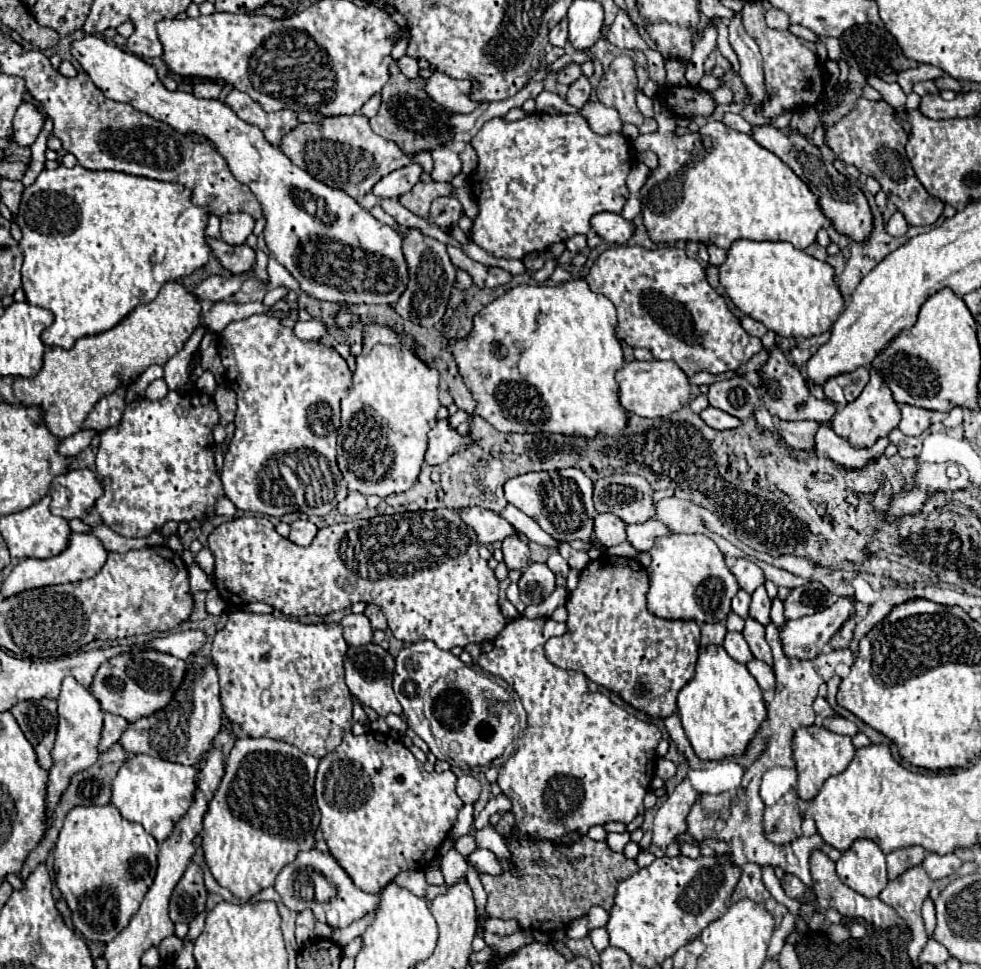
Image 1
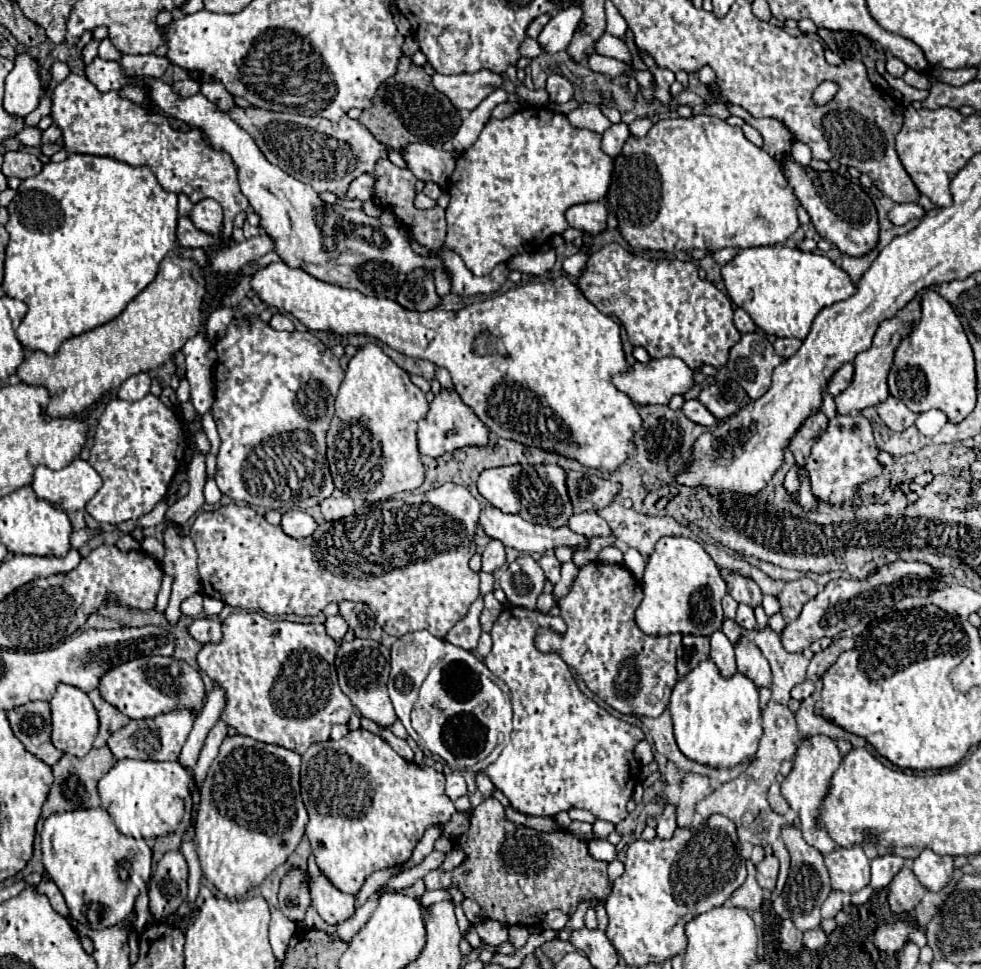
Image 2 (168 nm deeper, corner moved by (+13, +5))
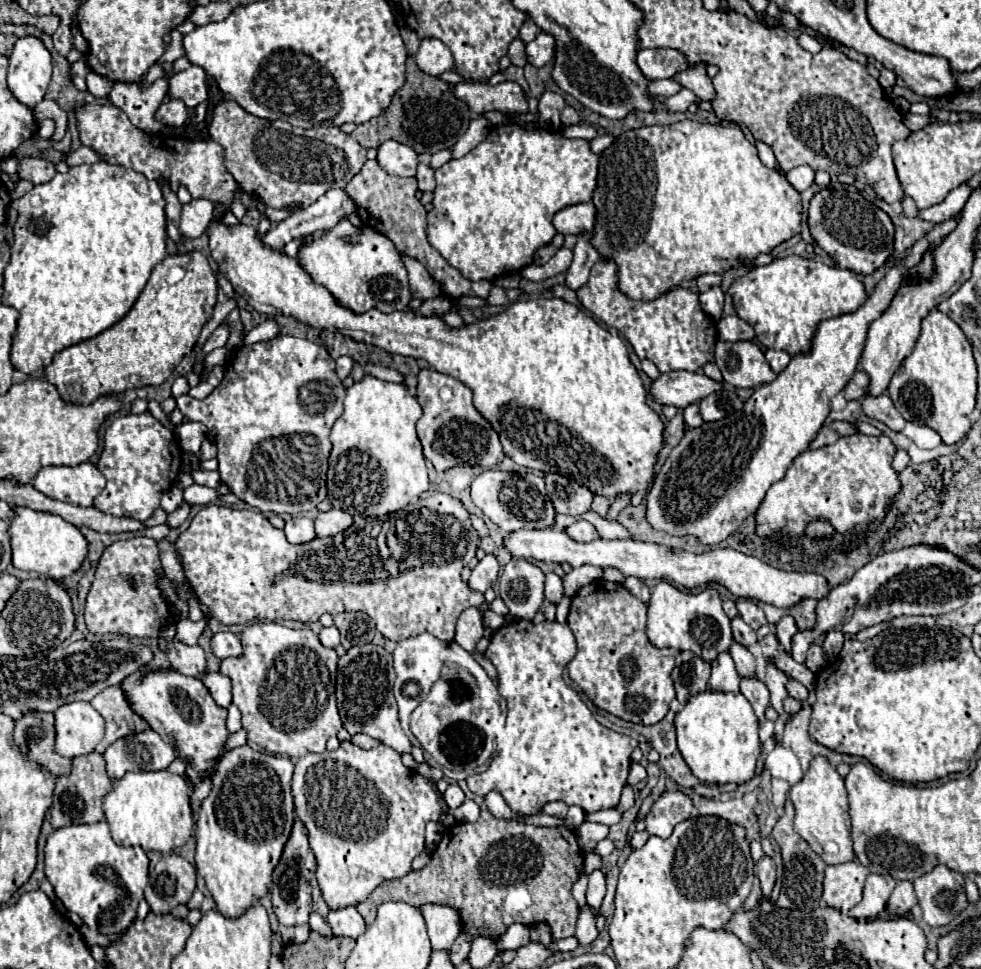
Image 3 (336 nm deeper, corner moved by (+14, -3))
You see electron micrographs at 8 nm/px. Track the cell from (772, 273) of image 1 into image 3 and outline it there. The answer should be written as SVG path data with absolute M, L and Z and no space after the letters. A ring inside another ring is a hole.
M788 256L768 266L756 266L736 278L728 292L736 314L754 328L756 342L766 348L786 350L790 356L810 348L810 338L820 320L856 312L866 300L864 286L854 272L802 256Z

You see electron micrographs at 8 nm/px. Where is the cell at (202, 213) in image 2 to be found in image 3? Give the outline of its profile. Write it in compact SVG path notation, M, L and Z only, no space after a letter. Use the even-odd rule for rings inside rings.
M192 200L182 206L180 232L186 238L200 238L214 218L214 204L210 200Z

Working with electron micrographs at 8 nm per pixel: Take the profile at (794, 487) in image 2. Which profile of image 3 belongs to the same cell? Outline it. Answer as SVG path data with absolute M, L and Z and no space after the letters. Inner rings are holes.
M850 434L830 446L802 452L786 476L770 486L756 514L756 532L760 536L772 536L772 532L800 536L814 518L824 518L838 532L848 532L856 524L882 518L892 496L900 490L898 474L890 466L894 452L892 440L884 434Z

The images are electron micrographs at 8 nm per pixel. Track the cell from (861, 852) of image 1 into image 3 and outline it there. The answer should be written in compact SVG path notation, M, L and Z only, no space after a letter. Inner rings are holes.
M858 860L828 866L824 876L824 894L822 894L824 902L830 908L848 912L852 906L856 906L862 900L862 890L868 874L870 870Z

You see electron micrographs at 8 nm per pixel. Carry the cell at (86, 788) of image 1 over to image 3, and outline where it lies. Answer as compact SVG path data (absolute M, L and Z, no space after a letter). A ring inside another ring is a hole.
M90 752L86 756L72 758L72 772L60 776L54 786L54 804L52 804L52 826L62 828L70 824L92 824L104 820L104 812L100 800L106 792L112 790L112 780L106 772L106 762L102 754Z

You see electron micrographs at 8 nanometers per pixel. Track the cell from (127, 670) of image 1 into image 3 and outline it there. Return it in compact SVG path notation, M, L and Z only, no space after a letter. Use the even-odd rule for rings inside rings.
M144 670L134 672L120 682L120 690L130 708L148 722L148 726L176 744L178 758L188 762L188 778L194 786L192 804L200 806L210 792L210 778L200 780L202 772L212 768L212 762L222 754L222 746L230 736L226 730L226 710L218 708L208 688L198 678L184 676L176 670Z

